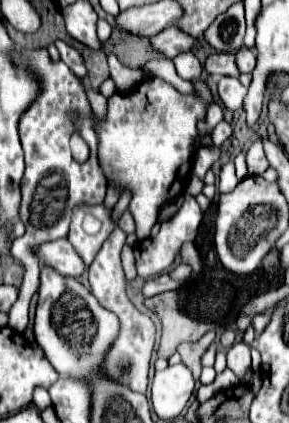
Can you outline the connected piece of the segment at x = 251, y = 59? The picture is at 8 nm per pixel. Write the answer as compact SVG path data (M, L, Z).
M240 48L236 52L236 66L240 70L240 74L246 74L246 72L252 72L254 66L256 66L256 56L252 50L248 48Z

